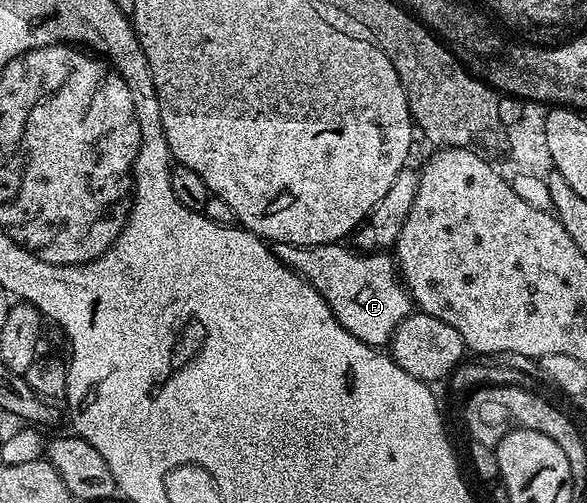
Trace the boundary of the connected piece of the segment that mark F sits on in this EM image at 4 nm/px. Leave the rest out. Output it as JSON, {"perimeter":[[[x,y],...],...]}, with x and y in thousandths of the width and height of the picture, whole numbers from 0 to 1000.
{"perimeter":[[[583,481],[549,483],[532,491],[503,491],[497,483],[470,483],[465,497],[468,509],[480,523],[504,539],[560,606],[567,630],[574,630],[578,644],[601,670],[608,670],[617,682],[627,682],[630,690],[652,694],[664,684],[670,662],[690,638],[693,626],[702,624],[704,604],[698,584],[687,569],[685,555],[680,553],[676,525],[664,505],[659,503],[613,503]]]}

